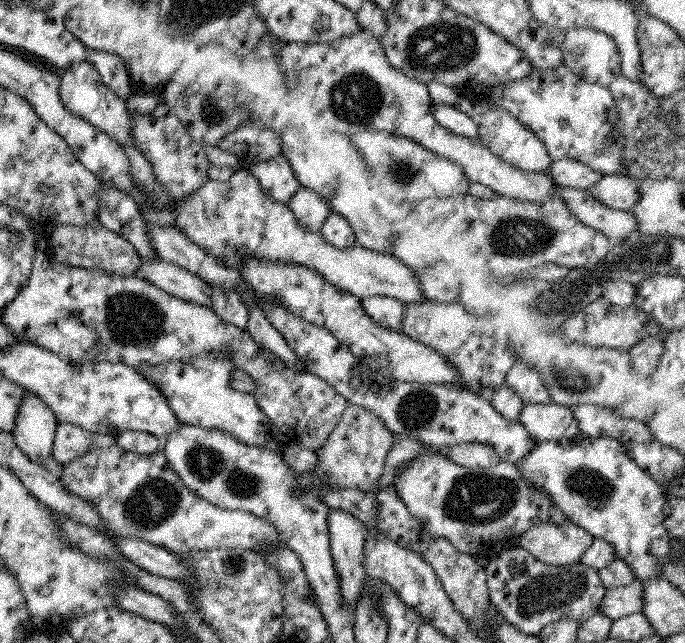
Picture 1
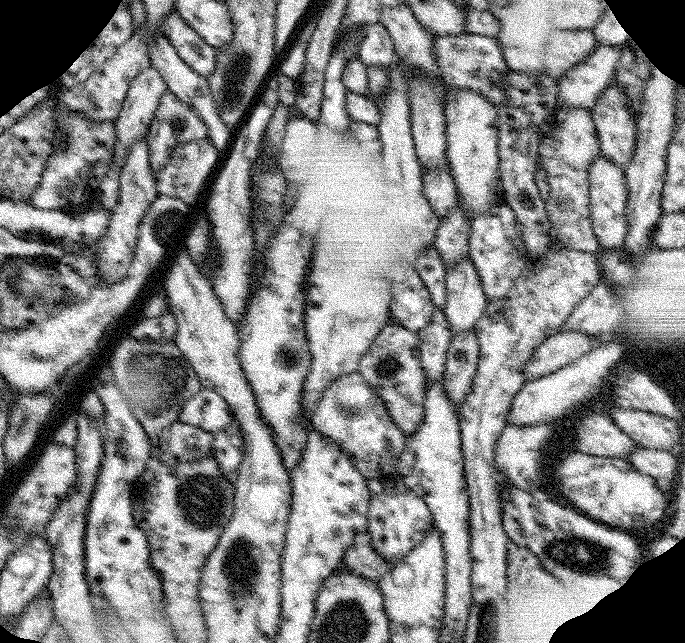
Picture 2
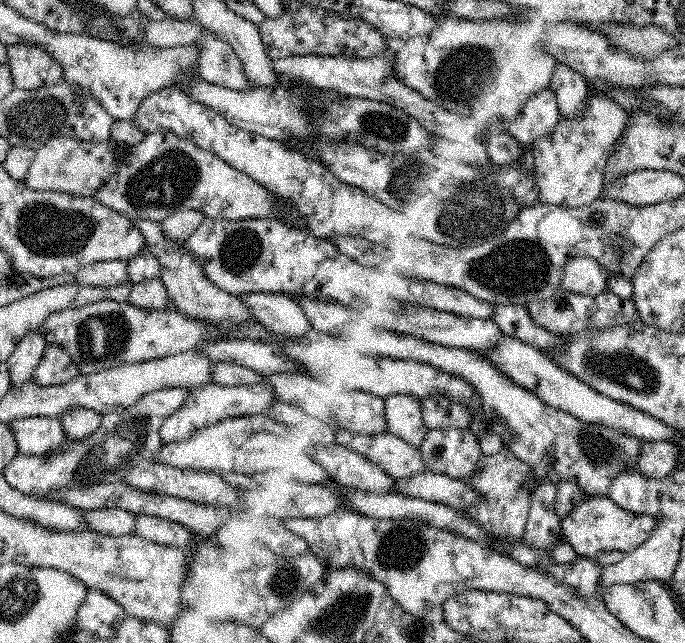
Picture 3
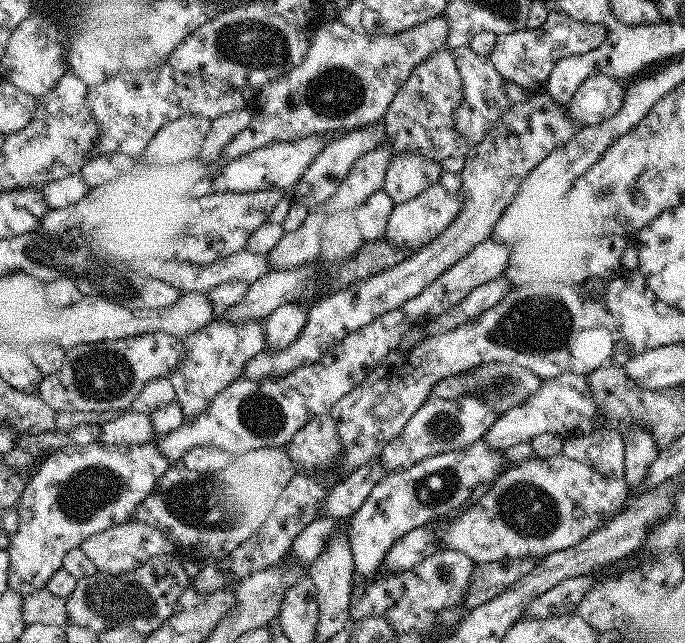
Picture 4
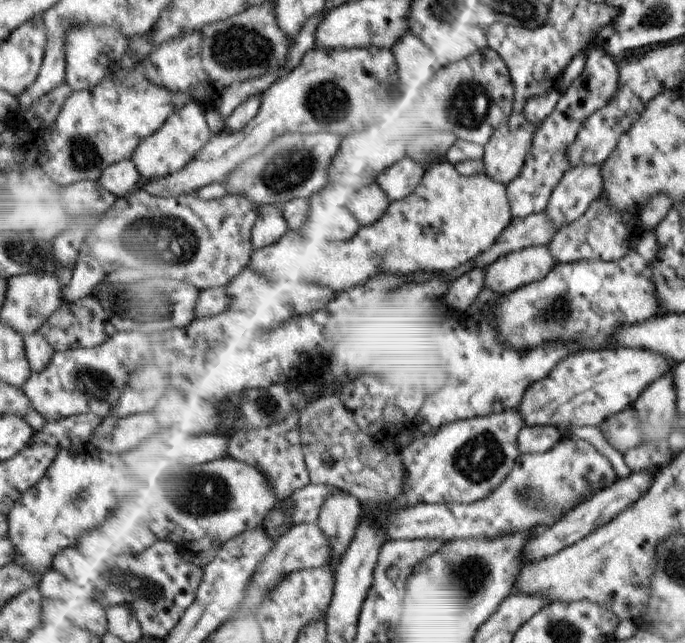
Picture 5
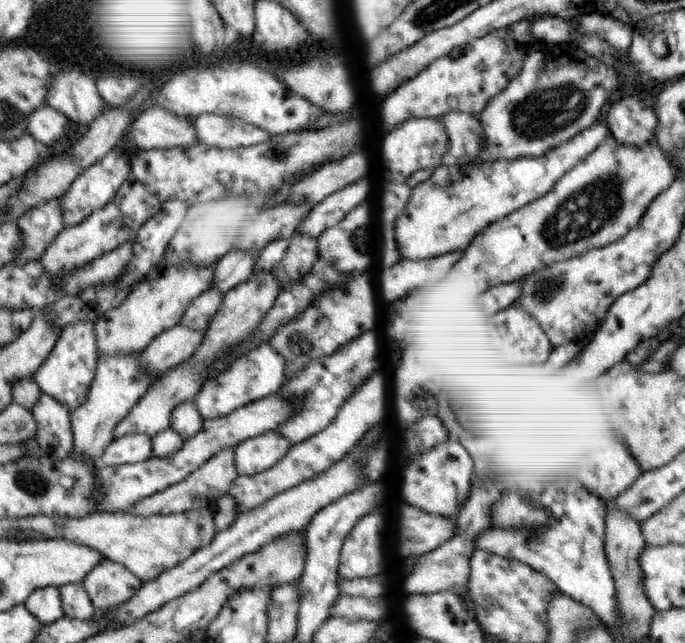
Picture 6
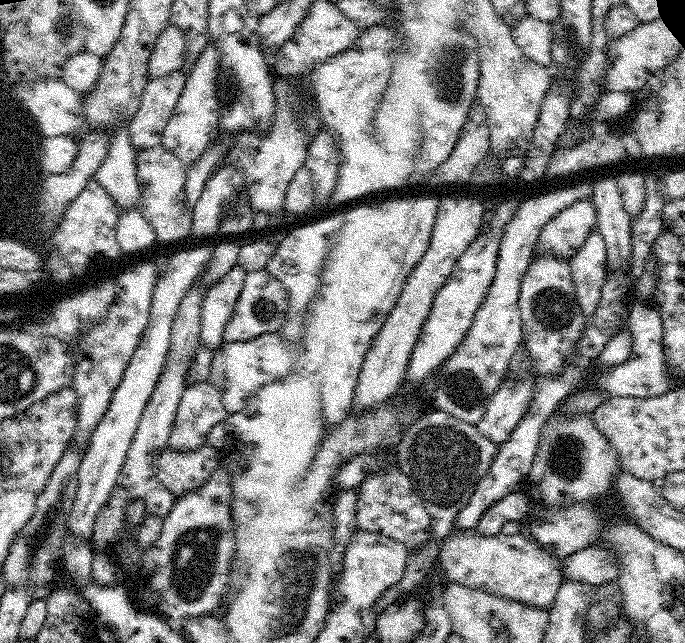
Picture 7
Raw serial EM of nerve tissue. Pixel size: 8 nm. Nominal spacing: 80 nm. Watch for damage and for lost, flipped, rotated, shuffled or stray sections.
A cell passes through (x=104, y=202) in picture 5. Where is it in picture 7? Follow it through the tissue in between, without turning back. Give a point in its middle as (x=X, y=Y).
(x=169, y=56)

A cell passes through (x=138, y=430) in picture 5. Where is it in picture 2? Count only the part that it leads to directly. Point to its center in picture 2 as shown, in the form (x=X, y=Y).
(x=374, y=48)

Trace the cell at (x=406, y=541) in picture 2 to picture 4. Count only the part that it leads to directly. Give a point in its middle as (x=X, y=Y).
(x=408, y=174)

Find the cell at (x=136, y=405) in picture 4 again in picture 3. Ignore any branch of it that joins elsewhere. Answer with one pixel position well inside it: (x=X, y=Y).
(x=151, y=294)

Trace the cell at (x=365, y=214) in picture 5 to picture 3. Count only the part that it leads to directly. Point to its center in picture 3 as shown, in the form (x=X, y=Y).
(x=404, y=420)

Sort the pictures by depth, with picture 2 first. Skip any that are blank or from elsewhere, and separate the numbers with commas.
2, 6, 7, 3, 4, 1, 5

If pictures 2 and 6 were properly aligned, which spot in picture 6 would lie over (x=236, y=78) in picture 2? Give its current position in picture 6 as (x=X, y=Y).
(x=271, y=575)

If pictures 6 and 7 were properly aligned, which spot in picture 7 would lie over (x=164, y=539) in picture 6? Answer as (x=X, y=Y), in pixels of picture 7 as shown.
(x=511, y=107)

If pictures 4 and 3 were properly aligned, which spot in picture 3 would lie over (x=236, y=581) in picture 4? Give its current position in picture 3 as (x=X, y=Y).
(x=164, y=100)

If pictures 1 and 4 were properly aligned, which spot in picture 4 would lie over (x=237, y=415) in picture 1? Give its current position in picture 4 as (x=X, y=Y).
(x=440, y=420)

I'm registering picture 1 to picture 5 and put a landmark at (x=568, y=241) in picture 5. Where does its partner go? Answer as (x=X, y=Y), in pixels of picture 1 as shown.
(x=115, y=245)

